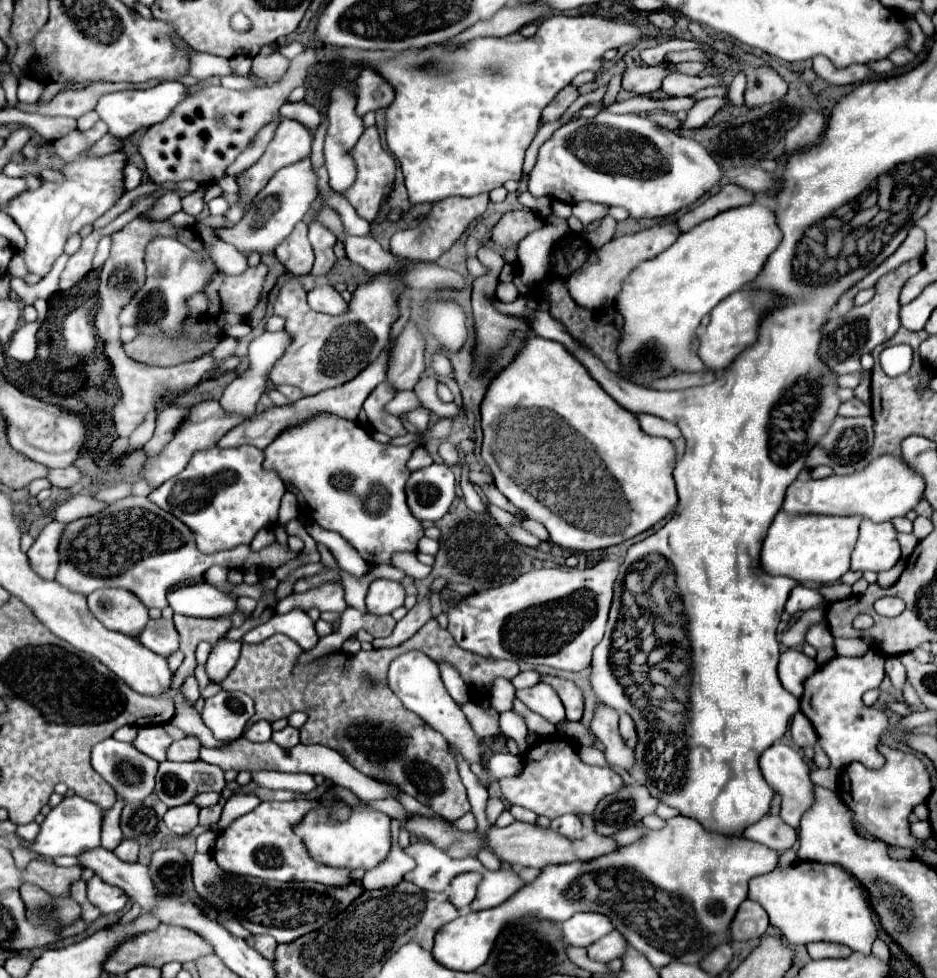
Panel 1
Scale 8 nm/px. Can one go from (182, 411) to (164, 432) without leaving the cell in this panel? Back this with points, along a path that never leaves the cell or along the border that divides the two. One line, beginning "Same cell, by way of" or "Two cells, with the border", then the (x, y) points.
Same cell, by way of (169, 419)

